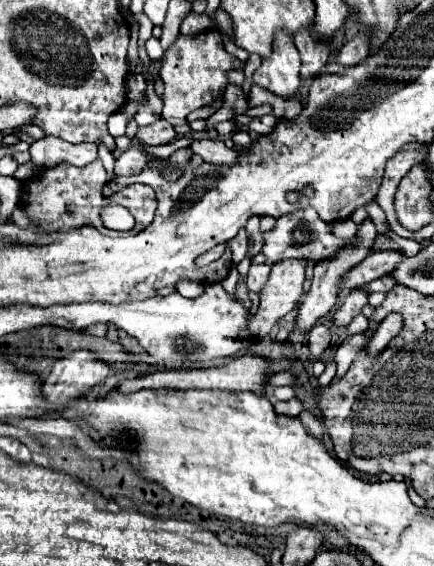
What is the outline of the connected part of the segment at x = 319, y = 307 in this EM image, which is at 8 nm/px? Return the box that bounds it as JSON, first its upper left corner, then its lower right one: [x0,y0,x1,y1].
[297,218,377,332]

